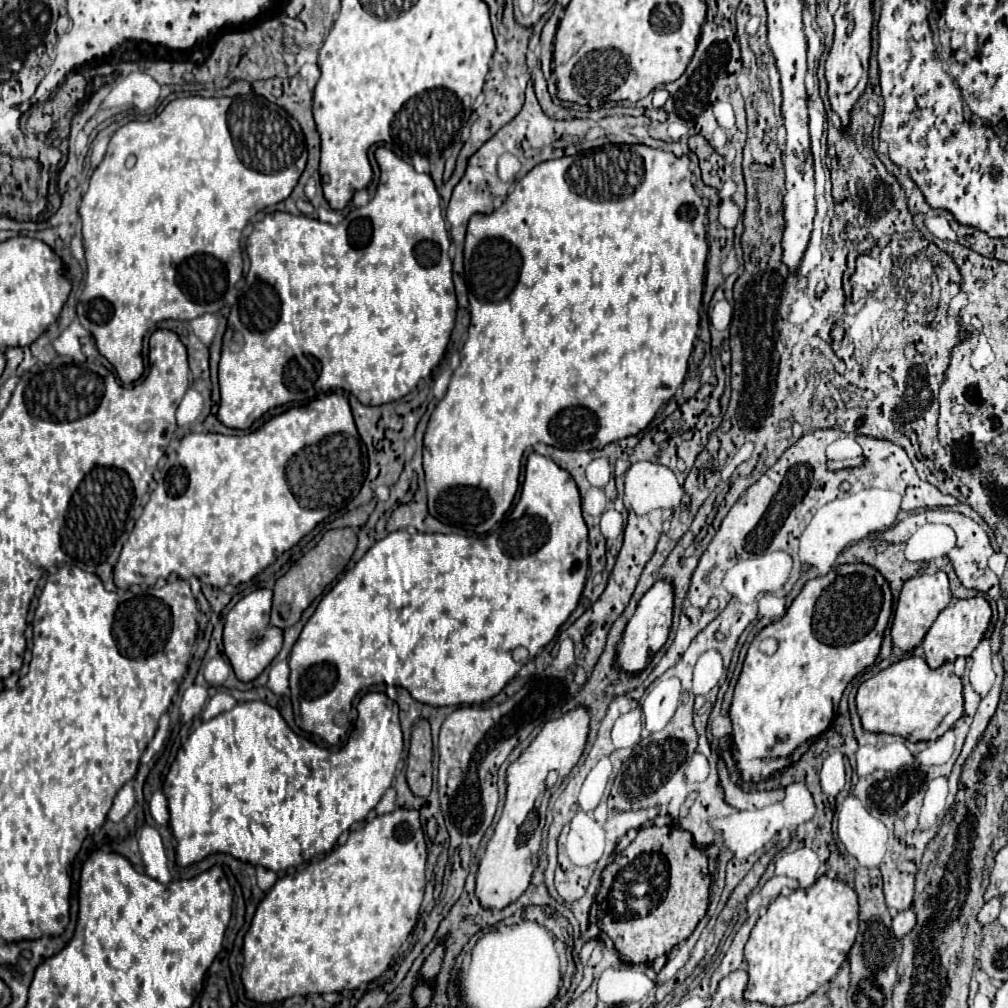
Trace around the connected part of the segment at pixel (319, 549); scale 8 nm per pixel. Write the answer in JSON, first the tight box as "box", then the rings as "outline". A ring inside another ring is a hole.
{"box":[271,528,357,628],"outline":[[[337,528],[337,530],[327,530],[323,534],[323,538],[317,542],[317,546],[313,550],[309,550],[305,556],[301,556],[287,574],[283,574],[275,586],[273,586],[273,612],[271,612],[271,622],[277,628],[289,628],[293,626],[303,610],[323,592],[323,588],[327,588],[345,568],[345,564],[349,562],[353,550],[357,546],[357,536],[353,532],[353,528]]]}

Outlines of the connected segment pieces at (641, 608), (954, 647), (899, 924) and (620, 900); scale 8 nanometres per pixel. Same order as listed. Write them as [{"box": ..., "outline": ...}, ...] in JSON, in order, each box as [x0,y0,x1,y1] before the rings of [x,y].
[{"box":[617,580,675,674],"outline":[[[659,580],[639,600],[633,618],[627,622],[621,646],[617,646],[617,664],[621,666],[621,670],[639,674],[647,666],[649,658],[667,642],[671,630],[671,618],[673,618],[673,596],[675,592],[671,580]]]},{"box":[923,596,991,668],"outline":[[[973,596],[965,600],[953,600],[933,622],[929,632],[923,638],[923,648],[925,648],[925,660],[929,668],[939,668],[943,662],[953,662],[959,656],[971,656],[979,640],[983,638],[985,630],[989,628],[991,622],[991,606],[983,596]]]},{"box":[891,910,915,938],"outline":[[[903,910],[903,912],[897,912],[897,916],[893,918],[891,930],[897,938],[903,938],[913,926],[915,926],[915,914],[911,910]]]},{"box":[597,826,711,964],"outline":[[[649,826],[649,828],[641,828],[637,832],[637,838],[623,852],[617,852],[613,862],[607,864],[603,868],[603,872],[601,872],[601,886],[599,886],[599,894],[597,894],[597,924],[613,940],[615,950],[617,950],[617,954],[619,954],[619,958],[623,962],[631,962],[631,964],[653,962],[657,956],[667,954],[673,946],[677,946],[679,942],[687,940],[687,936],[695,930],[695,926],[705,916],[707,906],[709,906],[709,886],[711,886],[711,876],[709,876],[709,870],[707,870],[707,854],[693,846],[693,836],[689,832],[685,832],[685,830],[677,828],[677,826],[663,826],[663,828]]]}]

